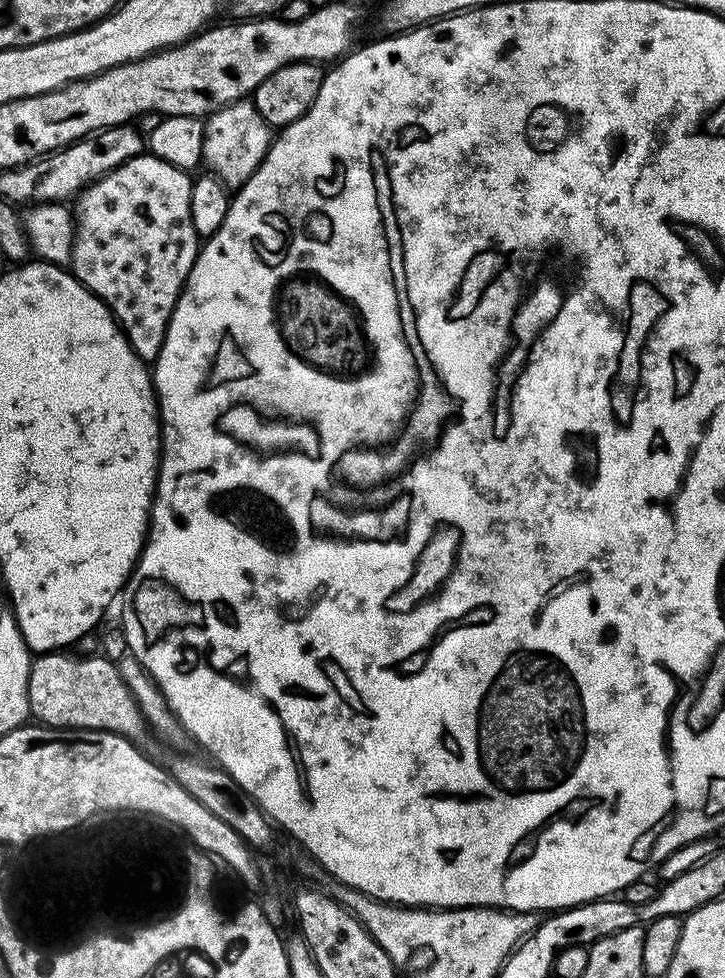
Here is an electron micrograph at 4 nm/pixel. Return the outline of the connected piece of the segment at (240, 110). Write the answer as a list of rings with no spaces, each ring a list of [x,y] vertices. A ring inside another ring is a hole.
[[[255,103],[231,104],[207,117],[204,126],[203,163],[209,164],[211,171],[224,181],[229,189],[239,189],[258,170],[264,161],[268,147],[272,145],[274,132],[264,120]]]

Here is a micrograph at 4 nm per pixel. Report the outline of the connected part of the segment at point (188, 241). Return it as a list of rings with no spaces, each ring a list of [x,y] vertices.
[[[141,154],[130,158],[122,166],[110,170],[101,180],[93,181],[92,184],[89,184],[88,187],[80,193],[74,204],[76,237],[72,243],[70,271],[73,276],[80,279],[80,281],[112,311],[112,315],[115,316],[117,322],[120,323],[120,327],[124,329],[124,337],[128,339],[129,346],[131,346],[140,356],[140,359],[145,362],[154,362],[162,350],[162,342],[166,338],[166,330],[168,329],[168,323],[172,317],[172,311],[178,302],[178,298],[184,292],[184,284],[188,281],[190,270],[194,266],[196,256],[199,254],[202,247],[201,237],[197,236],[194,230],[194,218],[190,210],[192,182],[193,177],[189,175],[185,169],[179,168],[178,165],[163,160],[160,156]]]

